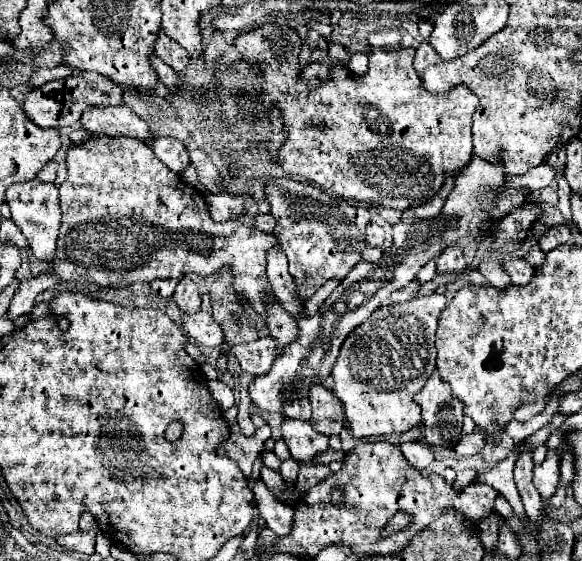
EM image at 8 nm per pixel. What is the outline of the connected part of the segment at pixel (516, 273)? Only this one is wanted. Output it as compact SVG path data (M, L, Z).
M509 257L507 261L503 261L503 269L511 277L511 283L515 285L525 285L533 277L533 265L521 257Z

